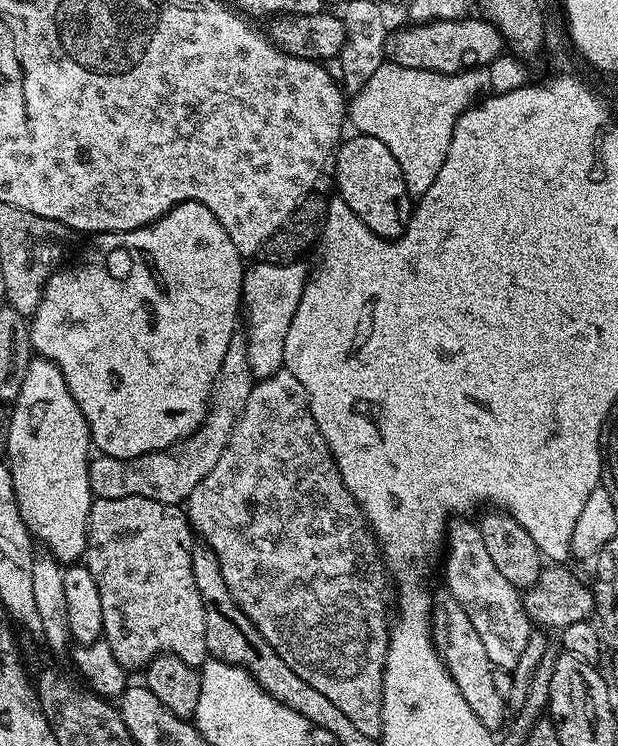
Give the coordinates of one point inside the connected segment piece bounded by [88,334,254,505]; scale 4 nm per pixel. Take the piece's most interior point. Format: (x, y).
(170, 476)

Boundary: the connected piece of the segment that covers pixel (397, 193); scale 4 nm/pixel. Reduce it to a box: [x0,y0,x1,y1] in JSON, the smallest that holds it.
[334,134,414,241]

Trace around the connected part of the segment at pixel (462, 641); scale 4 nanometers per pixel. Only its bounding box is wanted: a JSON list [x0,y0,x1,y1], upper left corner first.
[430,590,510,730]

